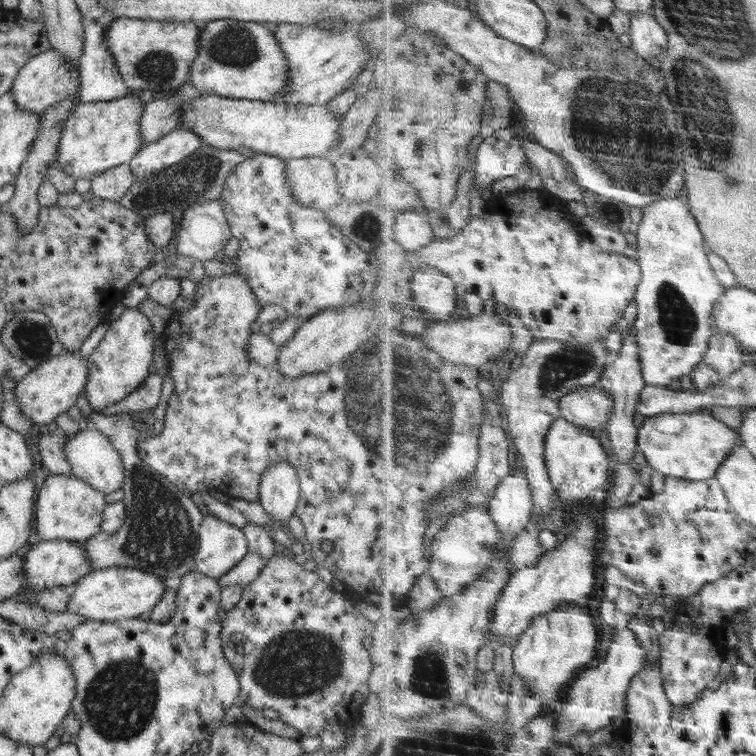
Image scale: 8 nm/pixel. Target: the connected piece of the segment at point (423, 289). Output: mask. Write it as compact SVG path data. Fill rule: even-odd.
M436 266L419 268L411 281L414 306L430 313L434 319L452 321L458 307L457 283Z

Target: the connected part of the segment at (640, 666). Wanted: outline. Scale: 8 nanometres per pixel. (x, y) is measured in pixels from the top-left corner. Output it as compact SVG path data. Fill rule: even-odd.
M628 627L615 630L605 661L595 668L585 670L573 682L568 701L559 705L561 711L555 732L556 745L572 744L576 735L584 731L595 733L611 725L616 716L624 717L632 680L646 668L646 662L648 662L648 649L640 643L638 633Z

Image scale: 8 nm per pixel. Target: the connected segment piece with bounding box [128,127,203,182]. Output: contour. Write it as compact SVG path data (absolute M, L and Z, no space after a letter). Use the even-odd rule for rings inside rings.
M176 127L160 140L146 143L128 162L135 182L150 178L176 164L202 146L202 139L188 127Z

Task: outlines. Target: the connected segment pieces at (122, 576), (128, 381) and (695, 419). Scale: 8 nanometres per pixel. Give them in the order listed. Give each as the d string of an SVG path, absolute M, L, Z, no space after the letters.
M112 566L93 569L72 586L68 611L84 616L86 620L95 621L139 617L143 612L151 611L170 586L171 584L160 580L158 575L138 568Z
M125 308L122 315L109 322L109 325L104 338L86 360L89 373L85 387L86 400L94 411L122 401L151 375L150 366L153 363L156 336L150 320L138 309Z
M708 410L649 417L639 430L639 450L646 453L655 469L668 477L674 475L695 481L716 478L719 468L738 446L743 446L740 430Z

